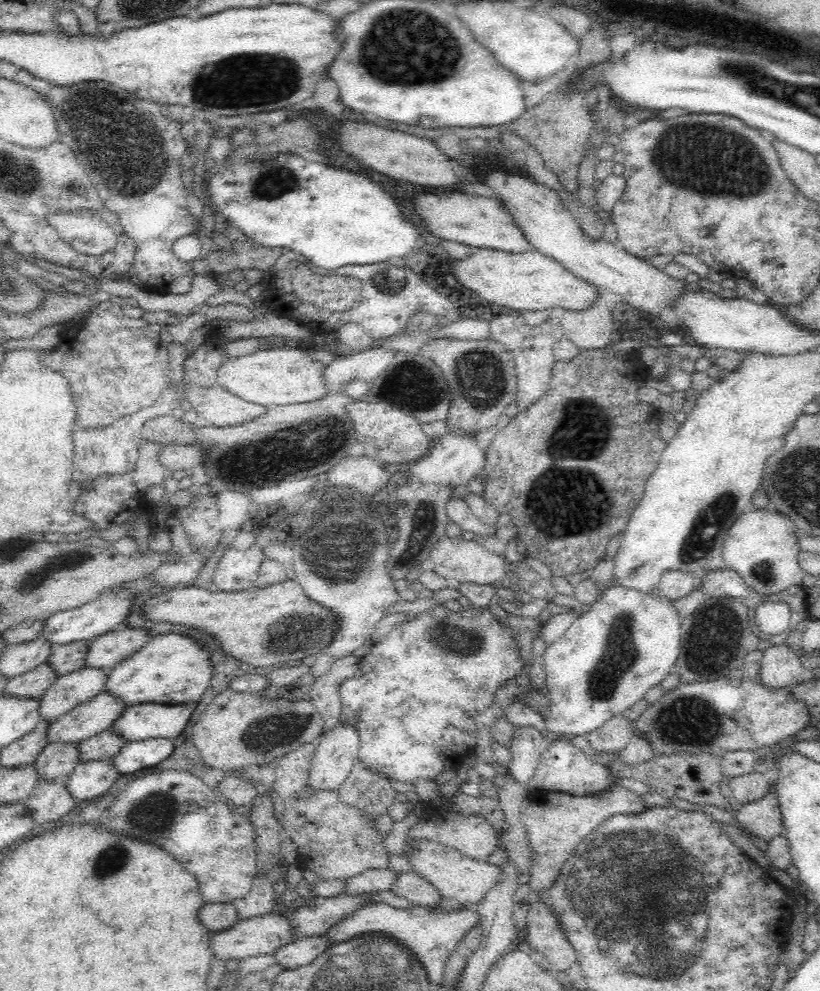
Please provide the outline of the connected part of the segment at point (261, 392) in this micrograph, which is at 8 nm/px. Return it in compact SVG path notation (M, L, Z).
M305 346L274 347L226 359L218 368L217 383L248 402L271 408L280 404L300 404L322 398L326 395L322 370L324 366L306 353Z

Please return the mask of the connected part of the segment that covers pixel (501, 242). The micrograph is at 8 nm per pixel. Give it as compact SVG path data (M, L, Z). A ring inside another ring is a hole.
M446 192L442 198L436 194L416 194L414 204L426 228L442 240L454 240L475 248L494 248L512 254L532 250L514 217L498 197L468 196L458 192Z

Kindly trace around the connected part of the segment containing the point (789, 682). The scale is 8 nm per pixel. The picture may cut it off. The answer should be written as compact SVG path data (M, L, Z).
M784 643L763 651L756 682L768 689L792 688L802 682L800 657Z

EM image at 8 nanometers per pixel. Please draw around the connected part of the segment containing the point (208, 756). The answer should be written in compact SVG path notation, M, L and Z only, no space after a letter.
M228 688L217 694L206 706L202 718L193 726L192 740L208 768L232 770L234 776L238 776L239 772L252 764L262 767L270 762L274 763L301 744L317 742L320 730L322 730L322 715L318 713L310 698L294 702L286 699L262 699L255 693L236 692Z

